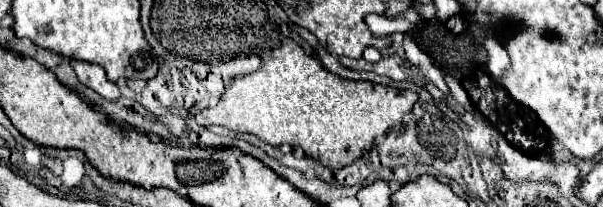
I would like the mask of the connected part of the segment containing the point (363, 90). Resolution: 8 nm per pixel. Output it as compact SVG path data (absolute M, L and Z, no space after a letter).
M274 24L274 38L272 48L264 52L264 64L260 70L246 74L244 78L236 78L228 90L222 94L220 102L214 108L200 110L196 114L196 122L200 126L224 126L234 132L250 132L258 136L260 140L268 142L270 146L282 146L292 144L300 146L306 156L322 162L324 166L342 168L352 164L354 160L362 158L370 152L374 138L382 132L386 132L392 126L402 124L404 114L412 110L412 106L418 102L418 94L412 90L398 90L392 86L380 86L372 84L368 80L346 80L340 78L328 70L322 68L322 62L318 62L316 56L310 56L302 50L300 44L296 44L292 38L282 40L279 27Z

